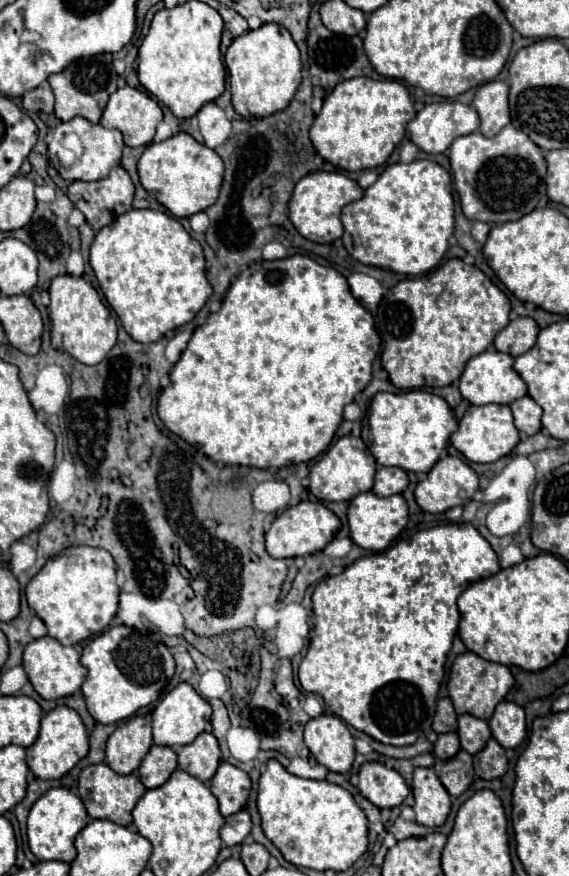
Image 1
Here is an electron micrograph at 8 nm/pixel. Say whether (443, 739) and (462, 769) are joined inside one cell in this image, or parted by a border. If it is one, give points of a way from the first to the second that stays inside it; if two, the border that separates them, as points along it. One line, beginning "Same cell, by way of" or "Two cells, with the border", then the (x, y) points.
Two cells, with the border (435, 759), (449, 760), (450, 758), (453, 758), (461, 749)

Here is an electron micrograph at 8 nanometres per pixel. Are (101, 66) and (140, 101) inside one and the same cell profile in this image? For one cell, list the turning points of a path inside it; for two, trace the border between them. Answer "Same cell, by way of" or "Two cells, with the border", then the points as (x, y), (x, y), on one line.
Two cells, with the border (99, 123), (104, 108), (106, 107), (108, 100), (110, 99), (110, 96), (114, 92), (116, 92), (118, 86)

